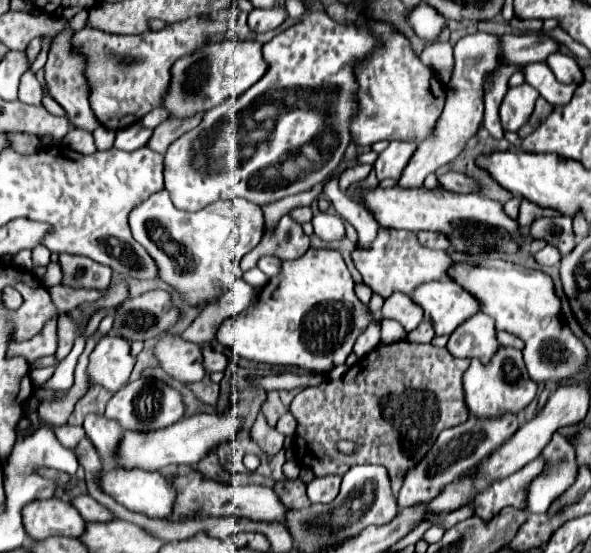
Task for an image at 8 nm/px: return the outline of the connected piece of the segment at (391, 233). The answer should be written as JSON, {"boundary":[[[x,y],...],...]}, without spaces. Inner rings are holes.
{"boundary":[[[380,228],[370,250],[356,248],[352,252],[352,260],[362,274],[362,280],[384,298],[388,298],[396,290],[412,294],[412,288],[418,288],[418,284],[442,280],[446,278],[448,268],[454,264],[452,256],[446,250],[430,250],[420,246],[414,232],[388,230],[388,228]]]}

